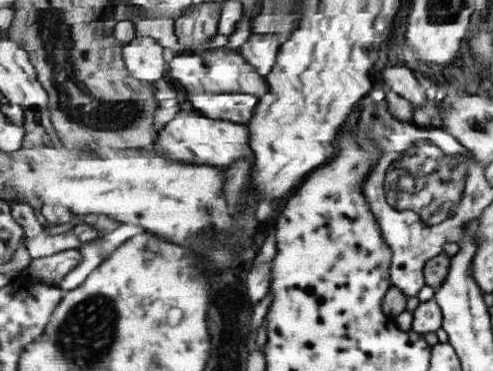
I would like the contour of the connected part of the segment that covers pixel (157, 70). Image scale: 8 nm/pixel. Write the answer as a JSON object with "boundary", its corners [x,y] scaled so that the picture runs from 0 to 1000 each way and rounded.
{"boundary":[[[278,97],[254,119],[249,146],[256,178],[262,181],[272,210],[316,226],[325,210],[339,205],[343,181],[333,156],[333,127],[316,102]]]}

